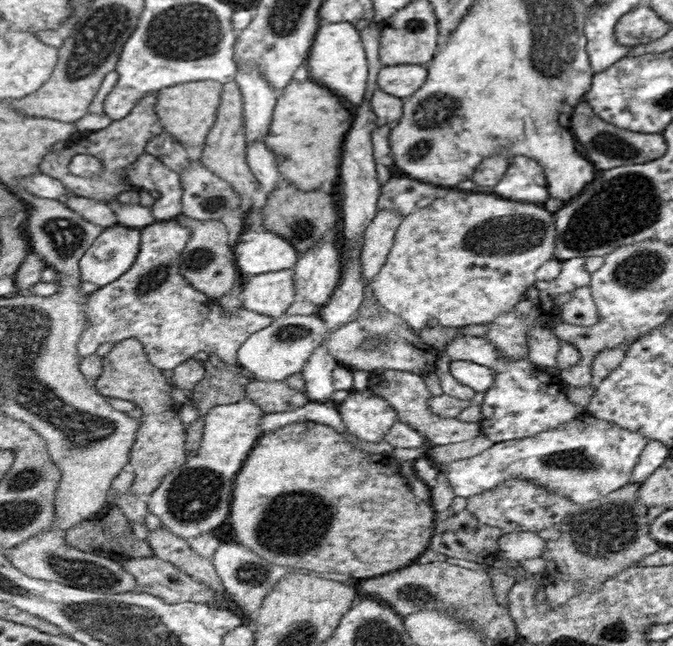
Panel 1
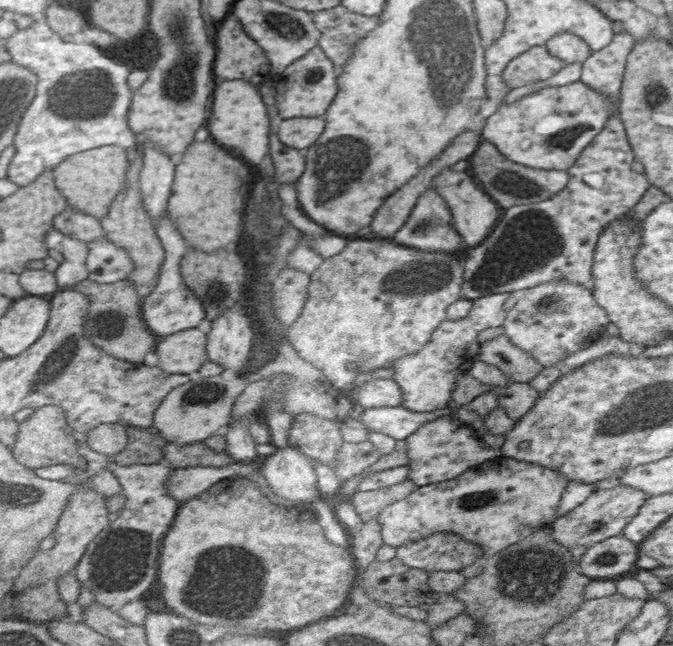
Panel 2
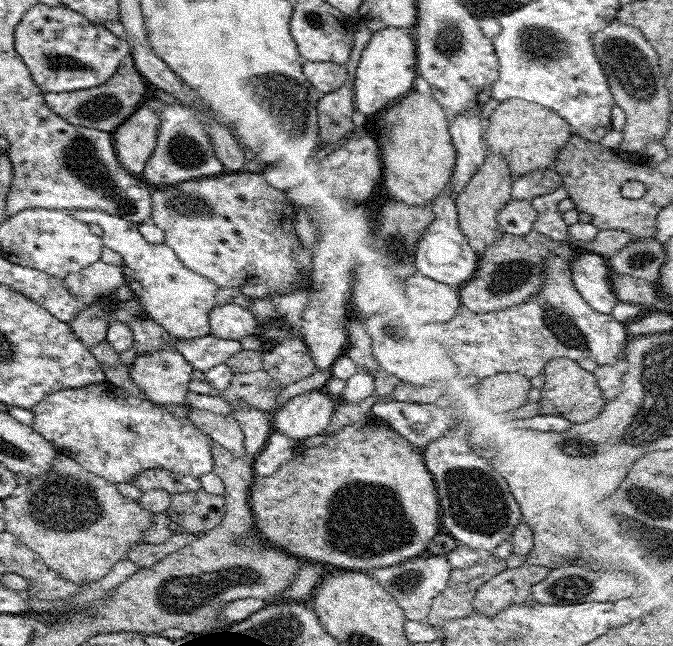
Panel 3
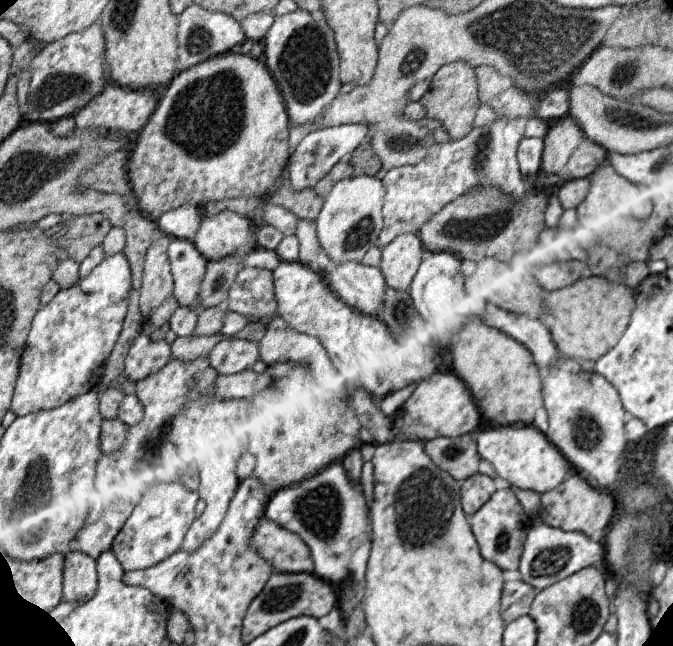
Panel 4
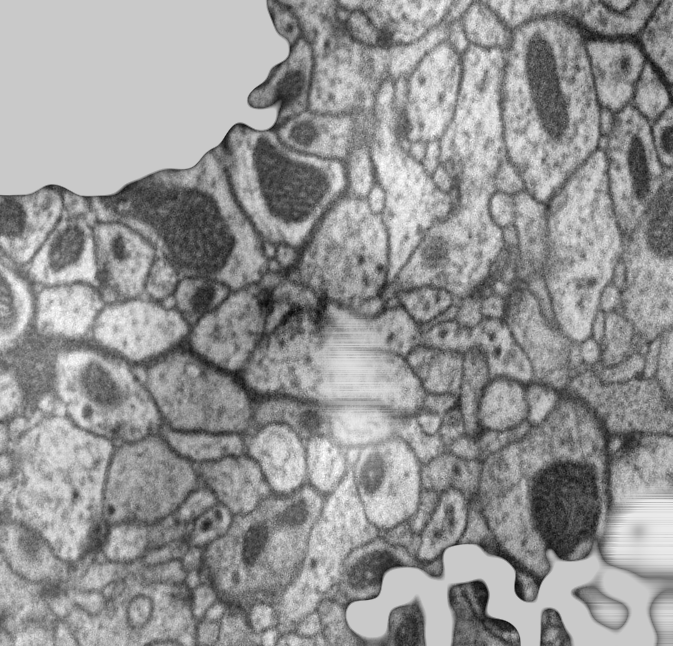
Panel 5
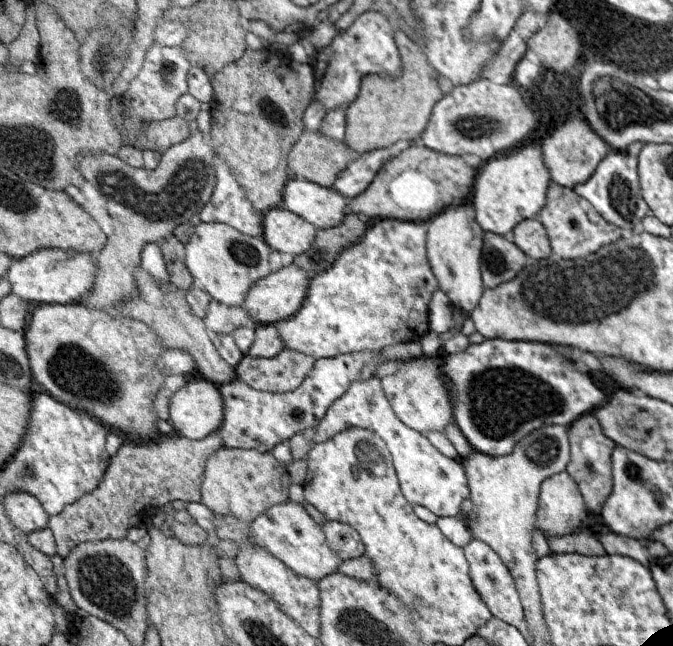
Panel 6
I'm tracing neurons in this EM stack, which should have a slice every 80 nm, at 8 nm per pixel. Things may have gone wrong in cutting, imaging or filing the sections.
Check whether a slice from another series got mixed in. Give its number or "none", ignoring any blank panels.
none

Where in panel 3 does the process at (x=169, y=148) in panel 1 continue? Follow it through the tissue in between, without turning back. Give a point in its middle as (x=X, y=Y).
(x=538, y=183)

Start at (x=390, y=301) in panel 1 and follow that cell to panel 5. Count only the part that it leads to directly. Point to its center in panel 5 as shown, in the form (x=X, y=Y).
(x=347, y=260)

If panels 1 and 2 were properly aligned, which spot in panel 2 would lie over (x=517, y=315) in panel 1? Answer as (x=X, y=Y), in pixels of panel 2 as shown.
(x=433, y=358)

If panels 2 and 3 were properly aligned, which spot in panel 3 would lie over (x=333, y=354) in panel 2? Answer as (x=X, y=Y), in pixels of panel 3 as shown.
(x=271, y=285)

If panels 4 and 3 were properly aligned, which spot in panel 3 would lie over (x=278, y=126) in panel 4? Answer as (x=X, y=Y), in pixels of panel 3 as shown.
(x=415, y=470)

